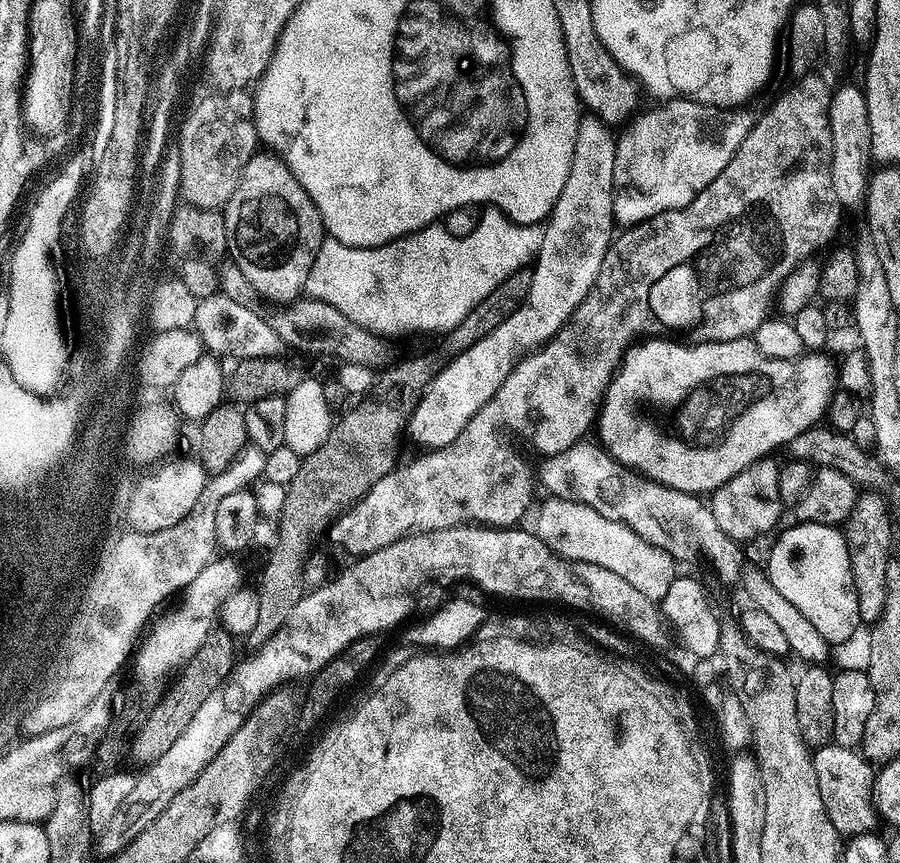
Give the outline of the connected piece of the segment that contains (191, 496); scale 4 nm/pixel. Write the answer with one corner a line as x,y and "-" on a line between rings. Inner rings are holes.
184,456
181,460
165,459
163,463
155,469
153,477
149,481
145,495
137,498
135,502
130,502
128,507
127,523
138,532
157,532
158,530
166,530
170,526
174,526
178,522
185,520
188,515
195,512
200,500
204,496
204,487
208,484
210,473
199,459
191,460
190,457

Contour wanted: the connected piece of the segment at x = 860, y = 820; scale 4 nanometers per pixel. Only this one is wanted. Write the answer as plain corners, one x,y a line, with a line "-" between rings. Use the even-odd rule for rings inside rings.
834,742
821,745
813,751
813,764
823,805
826,806
827,816
834,823
837,833
869,833
868,830
878,824
872,799
872,784
876,773
873,765
857,749
838,747

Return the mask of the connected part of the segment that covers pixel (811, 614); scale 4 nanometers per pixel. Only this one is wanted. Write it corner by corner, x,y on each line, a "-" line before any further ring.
793,523
793,528
788,528
776,540
776,545
772,548
772,553
768,556
768,576
767,583
774,586
774,590
778,590
778,594
782,594
782,598
786,598
786,602
794,602
794,610
799,610
801,614
814,626
814,630
818,630
818,634
822,634
822,638
827,640
829,645
844,644
856,632
856,627
861,627
862,621
859,614
859,596
855,592
854,574
851,572
851,550
848,548
845,533
839,527
831,524
811,524
811,523

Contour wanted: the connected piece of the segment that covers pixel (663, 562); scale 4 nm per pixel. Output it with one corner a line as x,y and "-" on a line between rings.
555,498
546,500
536,516
534,531
549,550
580,566
591,566
596,570
614,570
614,574
626,578
626,582
630,582
634,590
642,590
646,598
663,601
666,590
670,590
678,575
677,565
671,554
644,541
622,522
604,518
582,502

